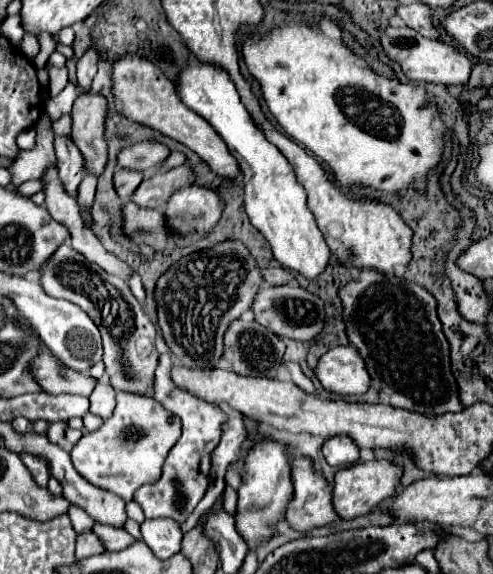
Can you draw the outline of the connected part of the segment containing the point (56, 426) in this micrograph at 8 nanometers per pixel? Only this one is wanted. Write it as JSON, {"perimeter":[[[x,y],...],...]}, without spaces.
{"perimeter":[[[67,421],[53,422],[48,429],[47,438],[50,440],[50,442],[56,444],[60,439],[65,436],[65,431],[67,428]]]}

